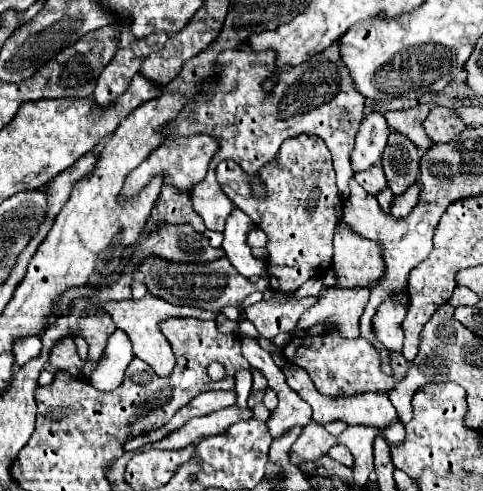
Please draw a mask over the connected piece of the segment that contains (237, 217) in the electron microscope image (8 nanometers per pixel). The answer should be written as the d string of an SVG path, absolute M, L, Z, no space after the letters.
M241 209L231 211L223 231L225 239L221 245L231 265L237 267L237 271L243 273L247 279L253 275L267 275L267 263L255 259L247 245L247 233L253 227L253 222Z

